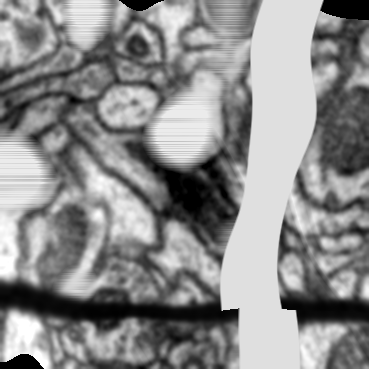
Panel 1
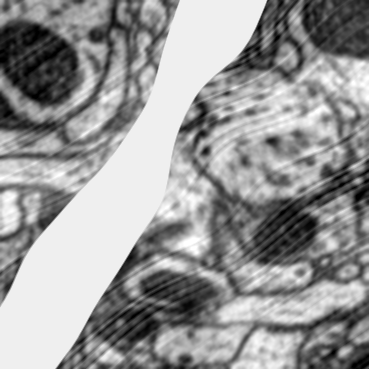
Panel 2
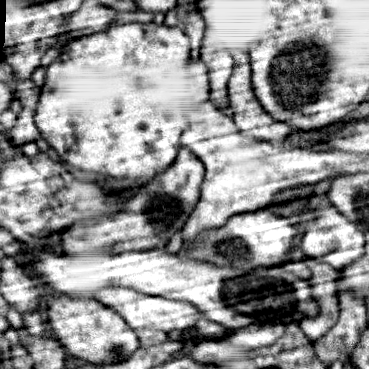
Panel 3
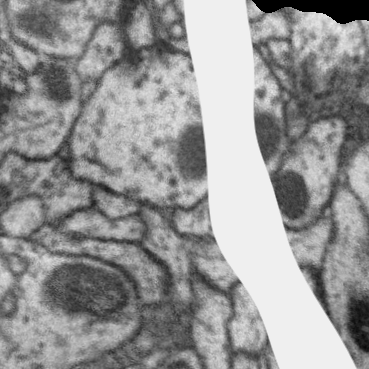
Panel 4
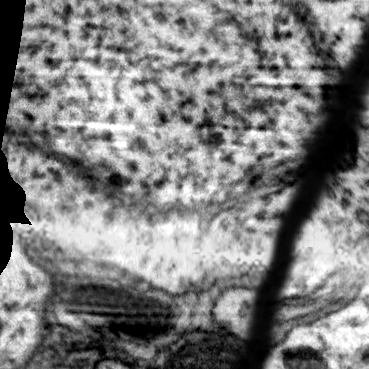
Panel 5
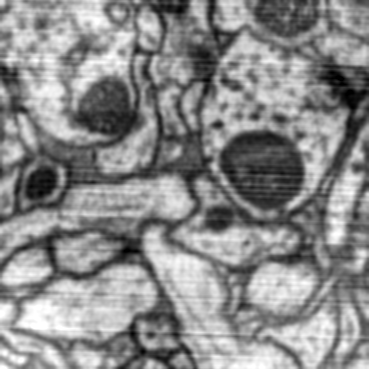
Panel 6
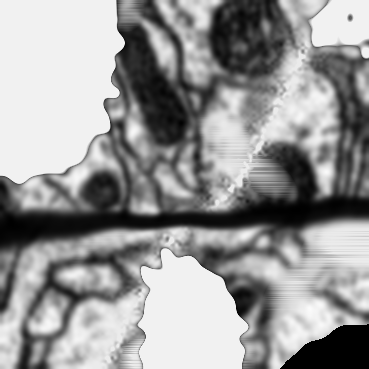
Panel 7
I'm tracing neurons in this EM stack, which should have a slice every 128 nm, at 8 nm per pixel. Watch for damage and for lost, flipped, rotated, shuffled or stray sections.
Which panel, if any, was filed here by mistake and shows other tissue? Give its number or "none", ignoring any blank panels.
5

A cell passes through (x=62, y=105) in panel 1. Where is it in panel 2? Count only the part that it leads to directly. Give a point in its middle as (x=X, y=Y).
(x=94, y=348)

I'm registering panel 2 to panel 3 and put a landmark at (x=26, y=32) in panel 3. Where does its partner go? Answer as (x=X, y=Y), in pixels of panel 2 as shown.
(x=363, y=73)

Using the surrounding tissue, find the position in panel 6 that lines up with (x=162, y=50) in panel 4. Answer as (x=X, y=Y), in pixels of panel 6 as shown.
(x=348, y=101)

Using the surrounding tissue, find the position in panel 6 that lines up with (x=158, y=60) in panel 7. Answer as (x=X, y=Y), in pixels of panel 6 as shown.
(x=195, y=17)

